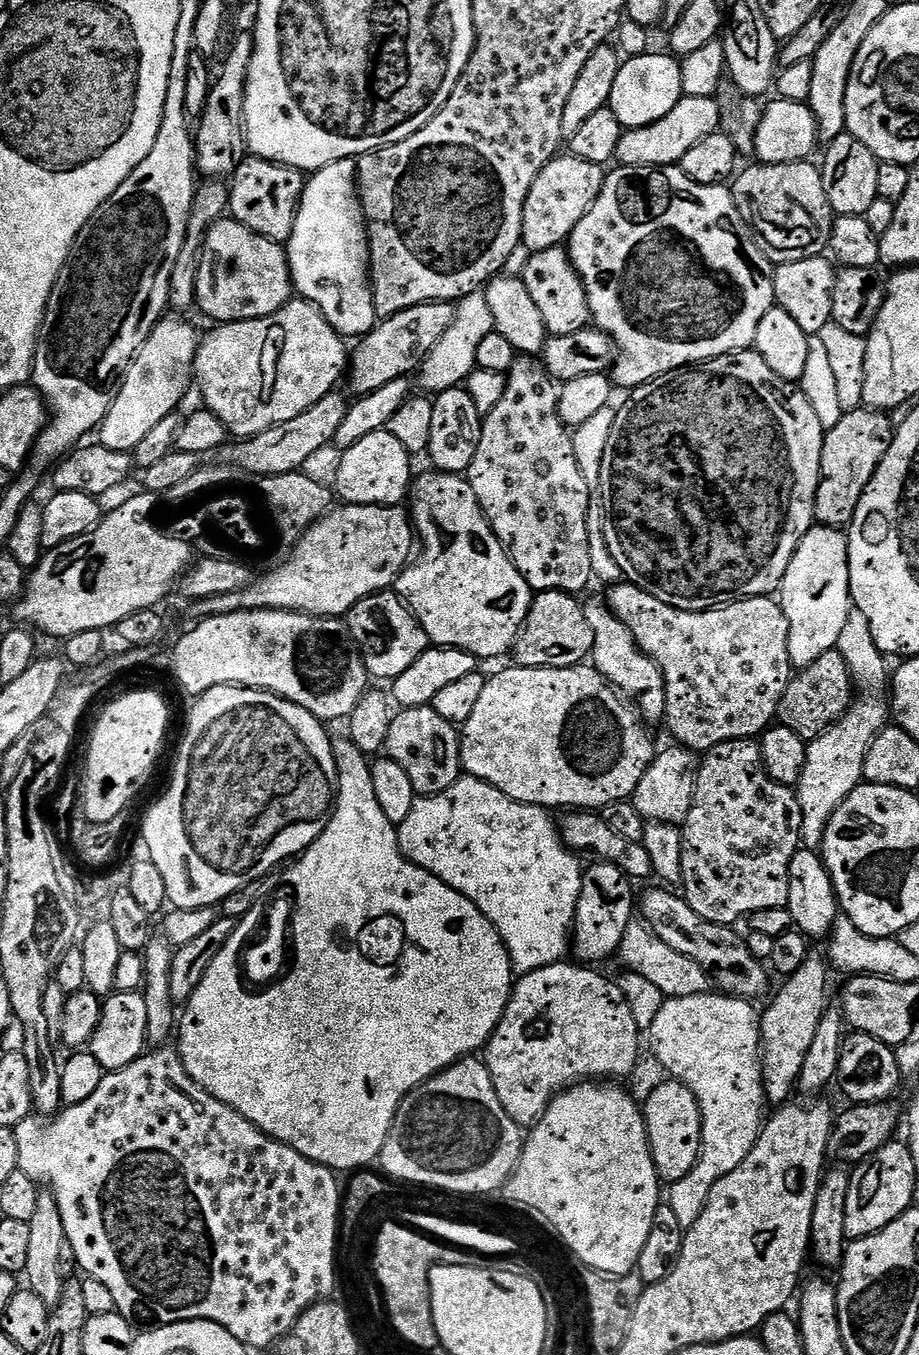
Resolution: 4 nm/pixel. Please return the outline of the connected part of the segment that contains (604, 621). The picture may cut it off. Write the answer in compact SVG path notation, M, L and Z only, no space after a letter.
M603 599L587 601L584 604L586 622L590 622L590 630L594 630L594 646L590 657L591 667L602 674L608 683L625 698L640 696L638 711L649 725L665 719L668 711L668 699L666 698L666 682L662 678L662 670L645 654L638 646L634 634L612 613Z

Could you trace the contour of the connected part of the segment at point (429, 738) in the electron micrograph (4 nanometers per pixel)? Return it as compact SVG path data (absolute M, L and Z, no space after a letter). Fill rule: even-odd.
M430 706L405 708L393 715L390 734L386 738L384 747L387 759L398 762L398 766L402 766L402 770L406 770L406 774L410 778L410 786L414 786L417 797L433 796L450 786L454 786L454 782L460 779L462 775L460 767L460 737L461 733L458 731L457 725L446 722L446 718L441 718Z

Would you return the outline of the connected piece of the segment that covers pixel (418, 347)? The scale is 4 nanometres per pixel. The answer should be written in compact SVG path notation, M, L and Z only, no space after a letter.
M433 302L410 306L398 314L381 319L376 327L359 341L360 344L350 356L350 367L346 372L346 384L356 391L357 397L370 394L386 382L407 377L407 372L415 373L424 359L438 346L438 338L450 330L456 317L456 304L452 302Z

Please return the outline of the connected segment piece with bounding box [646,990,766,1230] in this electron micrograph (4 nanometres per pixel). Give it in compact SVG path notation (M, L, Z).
M709 990L702 994L689 996L673 996L665 999L662 1010L658 1010L652 1025L646 1029L646 1044L652 1047L656 1060L668 1071L671 1079L686 1085L698 1098L698 1106L702 1114L702 1142L698 1162L686 1178L671 1181L666 1192L666 1202L670 1210L674 1210L678 1218L678 1226L685 1230L694 1226L708 1205L710 1190L714 1190L714 1182L726 1178L730 1170L738 1170L742 1162L746 1162L746 1154L754 1150L754 1142L760 1137L760 1129L766 1119L766 1097L764 1094L764 1069L760 1066L760 1016L749 1001L731 994L721 994Z

